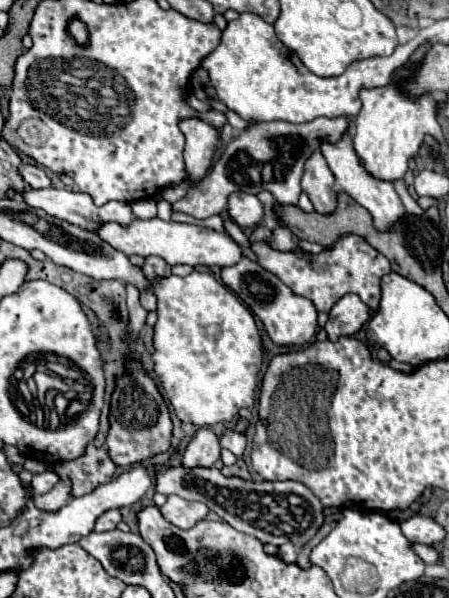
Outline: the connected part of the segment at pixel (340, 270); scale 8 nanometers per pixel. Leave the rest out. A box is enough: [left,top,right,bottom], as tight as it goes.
[251,226,391,312]

